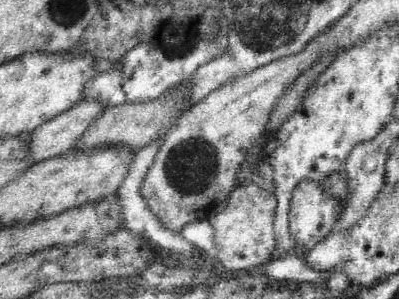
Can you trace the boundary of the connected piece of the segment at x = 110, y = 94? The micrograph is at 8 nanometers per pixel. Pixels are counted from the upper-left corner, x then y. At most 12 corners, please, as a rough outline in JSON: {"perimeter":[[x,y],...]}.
{"perimeter":[[122,62],[95,74],[83,87],[81,99],[103,106],[126,102]]}

